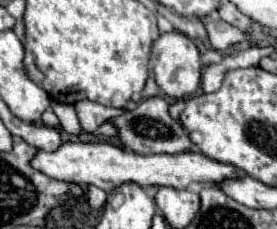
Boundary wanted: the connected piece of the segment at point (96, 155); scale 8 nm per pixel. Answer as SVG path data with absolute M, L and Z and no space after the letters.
M63 142L55 152L39 150L35 158L31 160L31 166L49 178L61 180L61 182L75 182L79 186L97 186L105 192L111 192L113 188L121 186L123 182L135 182L143 188L149 186L173 186L173 188L187 188L193 182L221 182L225 178L235 178L237 168L229 164L215 162L201 152L183 152L183 154L153 154L143 156L135 154L123 148L117 148L107 142L97 144L85 144L85 142Z

